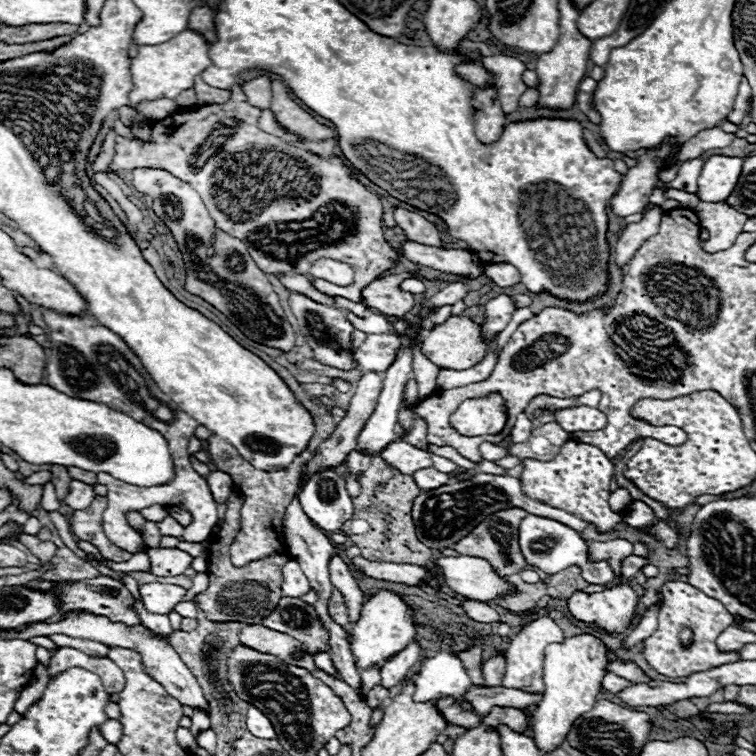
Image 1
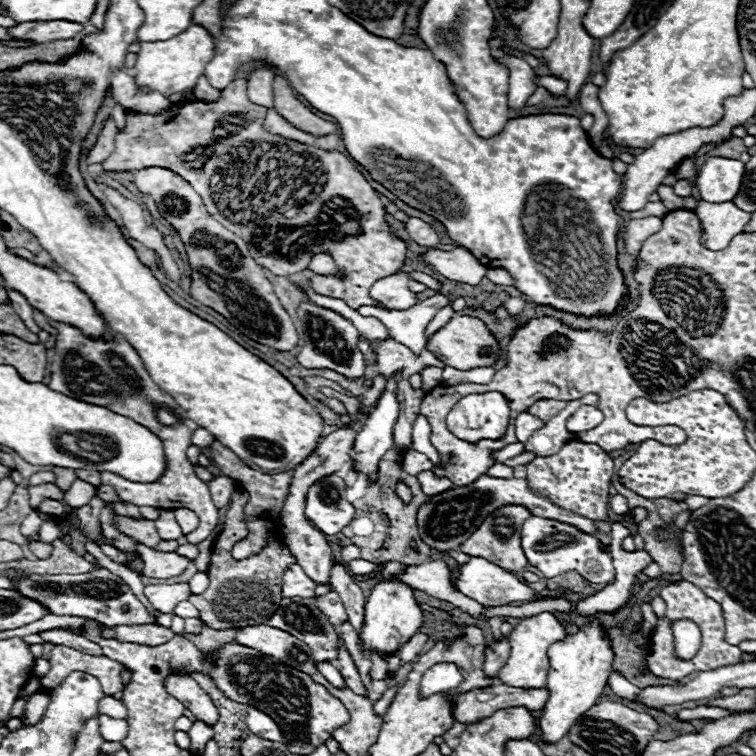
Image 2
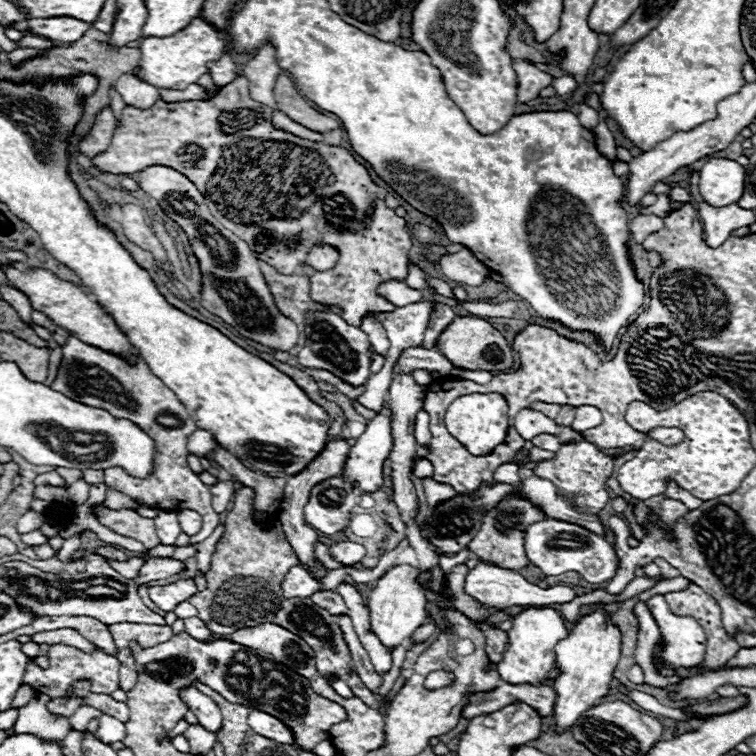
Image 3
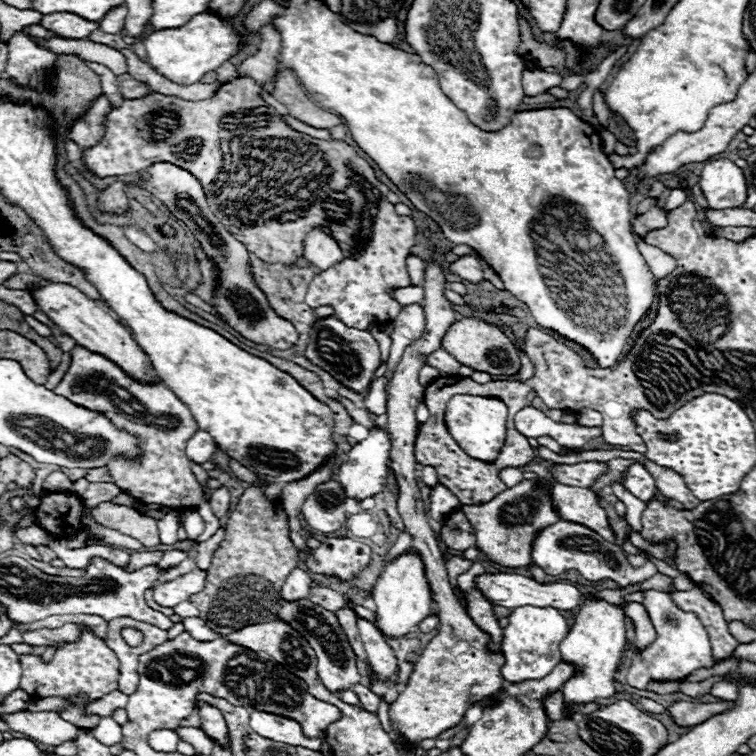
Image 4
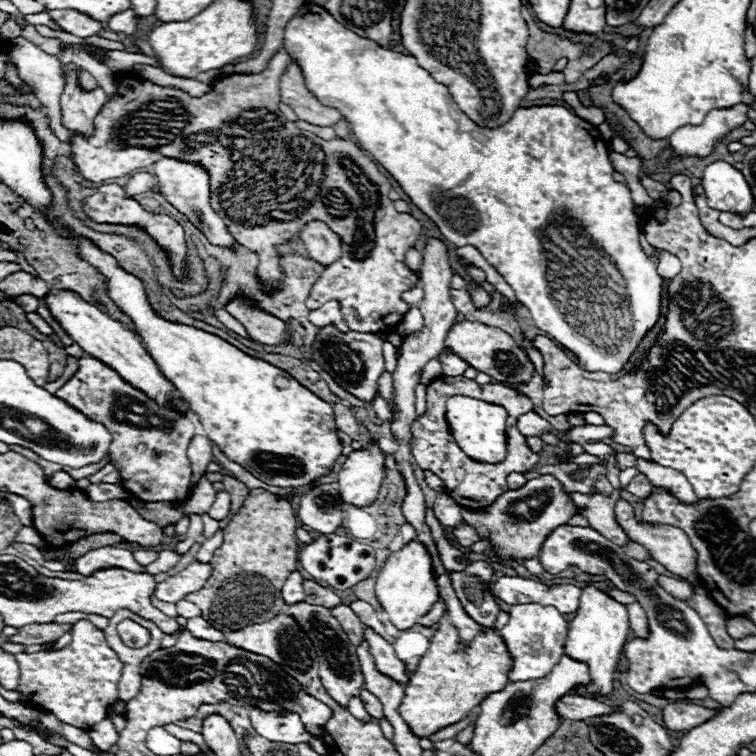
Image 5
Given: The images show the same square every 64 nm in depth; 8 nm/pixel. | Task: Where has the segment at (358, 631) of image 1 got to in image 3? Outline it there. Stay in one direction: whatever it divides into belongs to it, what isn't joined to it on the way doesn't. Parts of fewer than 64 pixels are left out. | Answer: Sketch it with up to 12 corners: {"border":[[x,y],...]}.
{"border":[[390,568],[368,596],[370,630],[386,648],[426,622],[418,568]]}

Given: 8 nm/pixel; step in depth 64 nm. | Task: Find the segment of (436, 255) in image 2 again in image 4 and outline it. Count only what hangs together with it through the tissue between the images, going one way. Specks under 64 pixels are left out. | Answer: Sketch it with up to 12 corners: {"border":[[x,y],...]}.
{"border":[[460,256],[448,272],[478,284],[484,280],[476,256]]}

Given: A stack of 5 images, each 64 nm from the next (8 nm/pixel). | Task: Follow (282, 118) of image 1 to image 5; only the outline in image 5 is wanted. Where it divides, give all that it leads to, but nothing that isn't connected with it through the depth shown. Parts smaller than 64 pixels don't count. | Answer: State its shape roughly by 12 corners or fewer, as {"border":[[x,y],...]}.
{"border":[[290,64],[280,78],[280,98],[300,120],[334,126],[338,110],[322,106]]}

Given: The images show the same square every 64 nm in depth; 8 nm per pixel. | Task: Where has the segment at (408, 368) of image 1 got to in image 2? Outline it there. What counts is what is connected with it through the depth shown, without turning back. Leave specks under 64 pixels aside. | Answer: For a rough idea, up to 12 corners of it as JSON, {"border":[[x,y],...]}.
{"border":[[398,376],[356,436],[352,464],[368,478],[394,448]]}

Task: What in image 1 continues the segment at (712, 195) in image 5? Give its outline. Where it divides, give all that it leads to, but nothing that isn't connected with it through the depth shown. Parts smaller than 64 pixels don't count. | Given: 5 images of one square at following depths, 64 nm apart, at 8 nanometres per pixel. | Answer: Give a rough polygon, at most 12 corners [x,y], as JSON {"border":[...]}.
{"border":[[710,156],[698,176],[696,196],[720,202],[742,172],[742,158]]}

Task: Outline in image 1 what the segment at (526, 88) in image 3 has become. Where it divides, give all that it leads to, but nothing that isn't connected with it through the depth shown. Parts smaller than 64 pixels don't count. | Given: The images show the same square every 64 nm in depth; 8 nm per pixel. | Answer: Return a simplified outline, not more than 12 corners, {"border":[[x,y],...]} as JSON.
{"border":[[486,56],[502,110],[516,110],[528,88],[526,66],[510,56]]}

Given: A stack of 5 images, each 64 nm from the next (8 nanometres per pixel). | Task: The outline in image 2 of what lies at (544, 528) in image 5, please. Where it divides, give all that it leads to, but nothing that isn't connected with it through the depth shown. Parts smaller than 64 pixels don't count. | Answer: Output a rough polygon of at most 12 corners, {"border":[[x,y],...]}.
{"border":[[522,506],[492,512],[460,552],[482,556],[508,572],[528,560]]}

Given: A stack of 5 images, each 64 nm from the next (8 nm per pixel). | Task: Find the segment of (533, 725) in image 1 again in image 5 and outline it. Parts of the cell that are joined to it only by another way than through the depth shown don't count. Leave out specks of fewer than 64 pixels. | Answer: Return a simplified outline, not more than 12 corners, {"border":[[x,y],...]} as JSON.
{"border":[[582,588],[564,654],[590,668],[578,696],[614,692],[630,624],[624,604]]}

